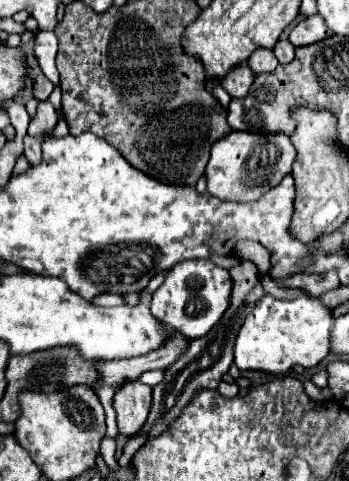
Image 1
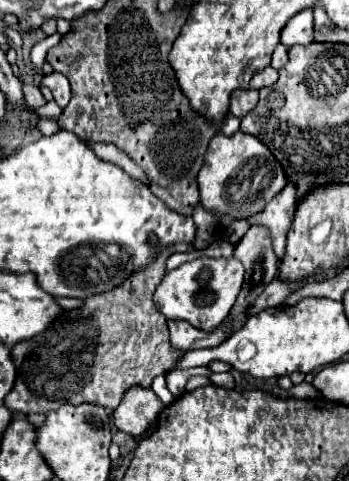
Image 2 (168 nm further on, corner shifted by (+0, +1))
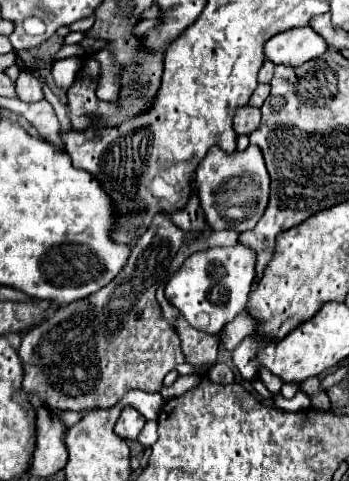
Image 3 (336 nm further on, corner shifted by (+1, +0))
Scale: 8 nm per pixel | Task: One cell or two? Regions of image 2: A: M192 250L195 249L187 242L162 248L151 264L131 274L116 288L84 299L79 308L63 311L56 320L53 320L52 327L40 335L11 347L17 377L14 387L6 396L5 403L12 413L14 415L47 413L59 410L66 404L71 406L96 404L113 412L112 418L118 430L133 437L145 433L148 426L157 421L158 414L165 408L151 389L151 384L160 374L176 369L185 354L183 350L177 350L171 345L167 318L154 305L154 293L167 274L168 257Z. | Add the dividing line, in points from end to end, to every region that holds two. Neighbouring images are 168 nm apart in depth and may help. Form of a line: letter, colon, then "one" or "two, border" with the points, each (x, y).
A: two, border (150, 388), (141, 386), (130, 387), (123, 394), (118, 405), (111, 411)

